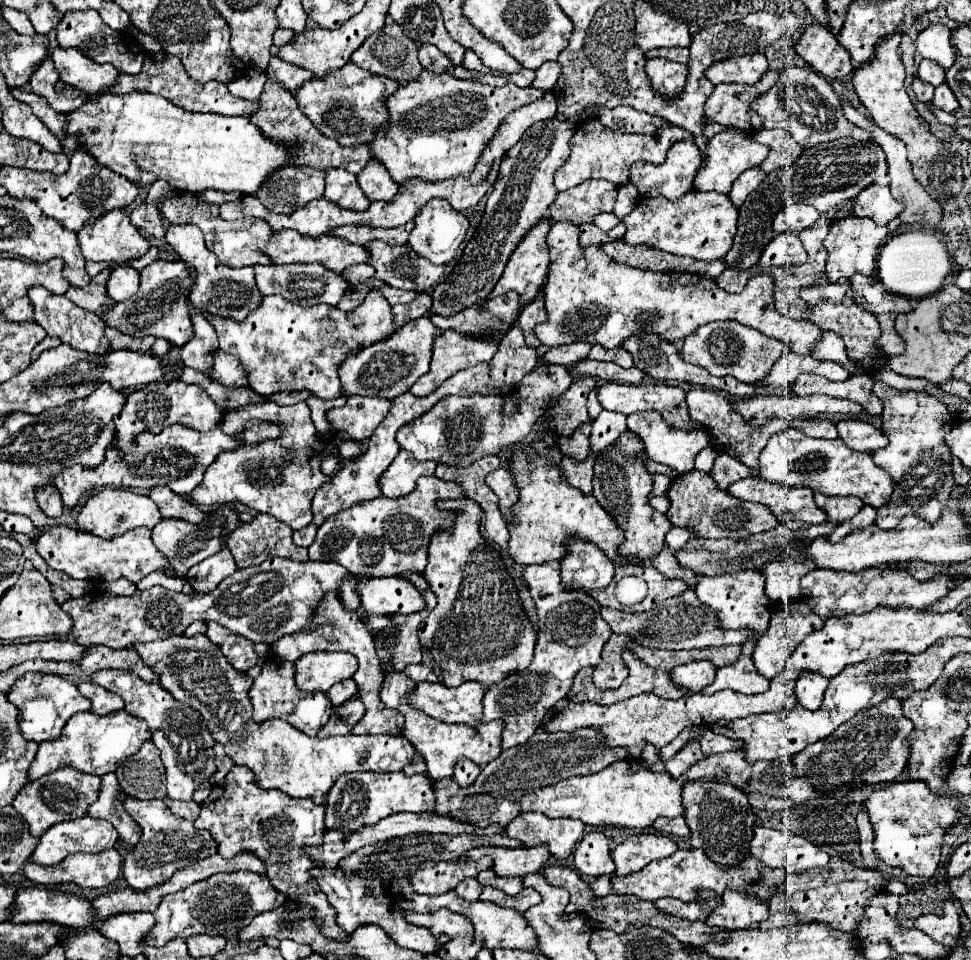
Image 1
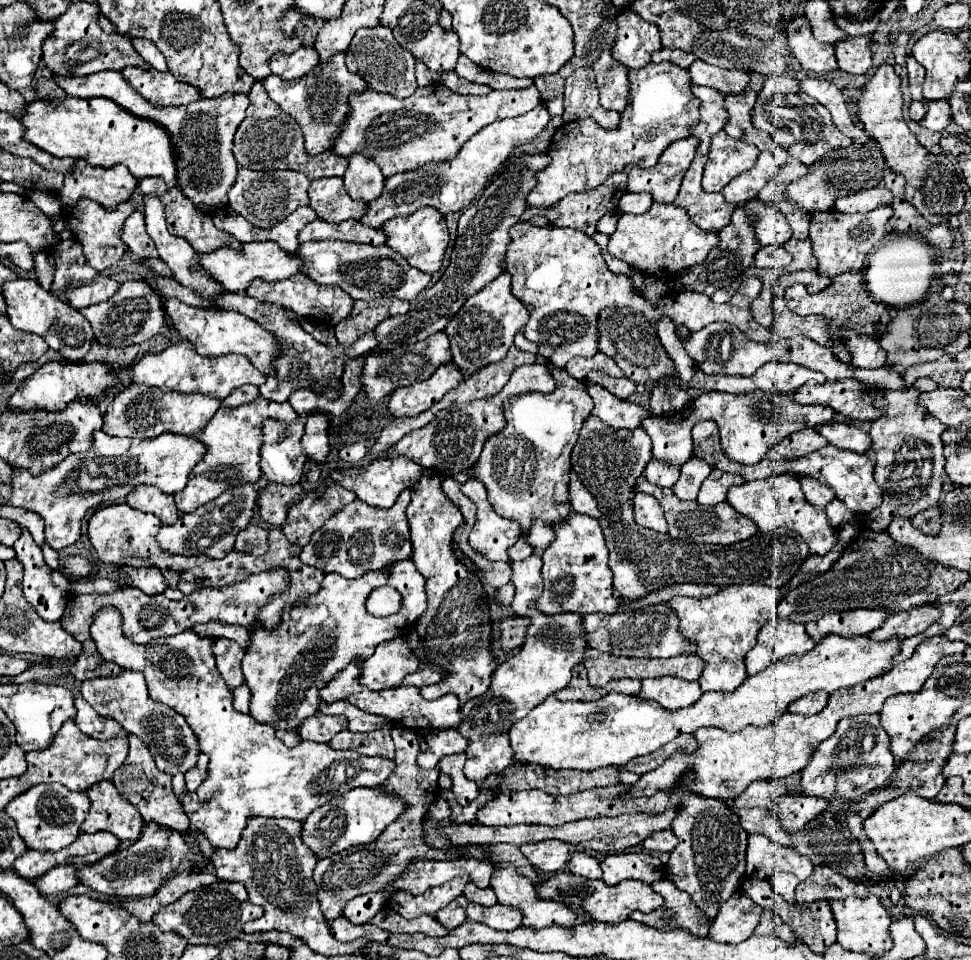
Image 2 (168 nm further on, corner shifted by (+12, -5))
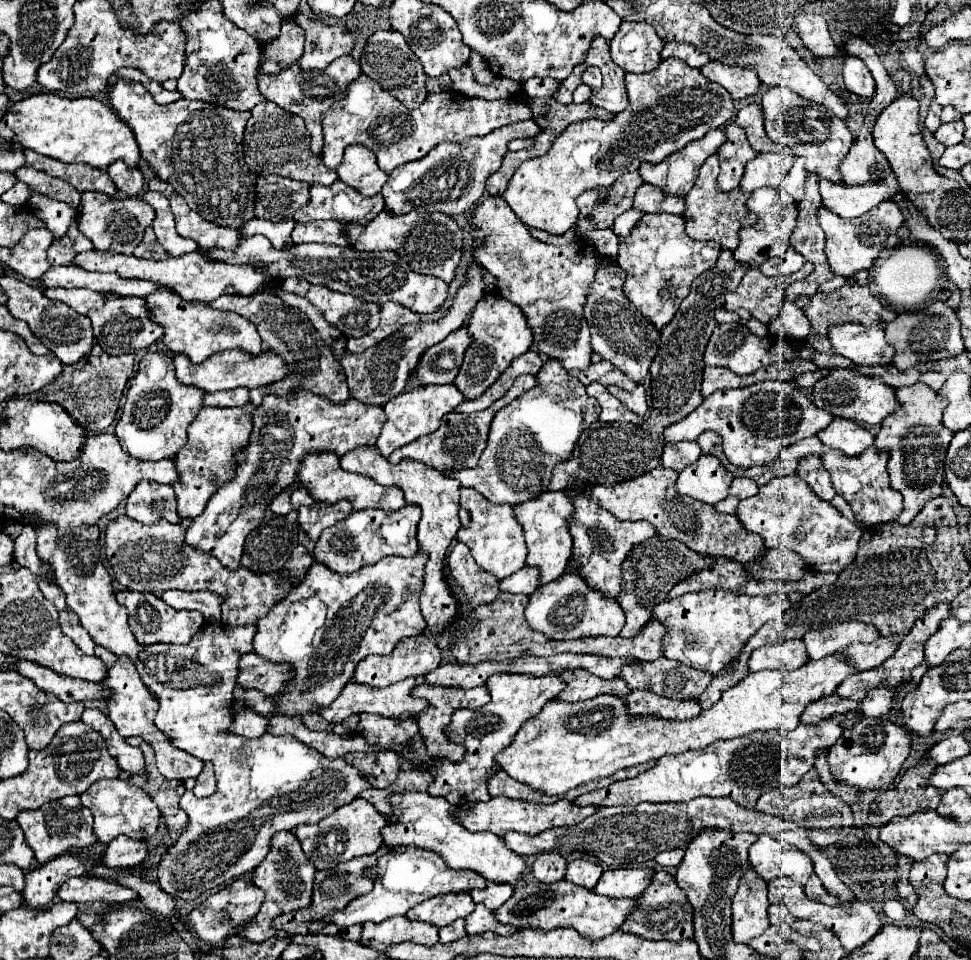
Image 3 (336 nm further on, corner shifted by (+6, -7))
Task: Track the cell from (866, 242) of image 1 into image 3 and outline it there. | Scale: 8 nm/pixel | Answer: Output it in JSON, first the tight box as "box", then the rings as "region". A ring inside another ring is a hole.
{"box":[818,201,902,277],"region":[[[882,201],[882,205],[876,205],[872,211],[858,219],[842,219],[828,211],[826,207],[820,207],[818,221],[826,233],[826,257],[836,275],[850,277],[860,269],[870,269],[872,263],[880,257],[884,249],[896,247],[896,231],[902,227],[902,213],[894,201]],[[890,243],[890,245],[886,245]]]}

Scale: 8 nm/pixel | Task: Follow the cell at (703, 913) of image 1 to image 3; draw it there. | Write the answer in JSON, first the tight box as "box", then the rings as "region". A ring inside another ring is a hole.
{"box":[620,871,694,941],"region":[[[654,871],[650,885],[638,897],[636,909],[630,913],[630,917],[626,917],[620,931],[632,933],[638,937],[646,937],[650,941],[662,941],[662,939],[680,941],[680,939],[690,939],[694,935],[692,909],[690,909],[690,903],[686,901],[686,893],[682,893],[682,889],[678,889],[674,875],[670,875],[668,871]]]}

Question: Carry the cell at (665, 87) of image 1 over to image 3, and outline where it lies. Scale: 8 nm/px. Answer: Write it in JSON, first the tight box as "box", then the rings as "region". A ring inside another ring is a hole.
{"box":[500,57,734,235],"region":[[[676,57],[664,59],[654,71],[650,73],[626,73],[626,91],[628,91],[628,107],[614,115],[610,121],[598,123],[598,149],[586,149],[586,121],[568,125],[554,141],[546,157],[524,161],[514,177],[510,179],[506,191],[500,195],[516,213],[516,217],[526,227],[544,229],[552,235],[562,235],[570,231],[578,221],[578,207],[576,197],[584,193],[586,189],[594,187],[610,187],[622,173],[636,171],[640,161],[648,163],[660,163],[668,155],[680,151],[690,141],[702,139],[710,129],[718,129],[734,115],[734,101],[730,93],[718,85],[702,77],[698,69],[688,67],[684,61],[678,61]]]}

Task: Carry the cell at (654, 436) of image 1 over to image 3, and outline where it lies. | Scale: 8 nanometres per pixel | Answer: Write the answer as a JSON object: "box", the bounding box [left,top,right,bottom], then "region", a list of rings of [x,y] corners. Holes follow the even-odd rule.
{"box":[664,381,832,467],"region":[[[762,381],[750,387],[716,391],[702,401],[702,405],[664,431],[666,441],[696,441],[700,433],[706,429],[716,431],[724,439],[724,453],[726,457],[740,467],[754,467],[766,465],[778,457],[782,447],[792,445],[794,441],[814,437],[818,431],[826,429],[832,423],[832,415],[824,409],[818,409],[810,397],[800,391],[794,383],[782,381]]]}

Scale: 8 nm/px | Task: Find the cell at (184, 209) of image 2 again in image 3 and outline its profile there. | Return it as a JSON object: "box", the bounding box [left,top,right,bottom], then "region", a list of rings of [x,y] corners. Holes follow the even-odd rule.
{"box":[148,177,238,249],"region":[[[154,177],[148,183],[148,187],[154,191],[160,191],[170,201],[170,209],[172,209],[172,215],[176,221],[178,235],[194,239],[202,249],[212,249],[212,247],[234,249],[238,245],[238,233],[234,229],[218,227],[218,225],[202,219],[184,201],[178,201],[176,191],[166,181],[160,181],[158,177]]]}

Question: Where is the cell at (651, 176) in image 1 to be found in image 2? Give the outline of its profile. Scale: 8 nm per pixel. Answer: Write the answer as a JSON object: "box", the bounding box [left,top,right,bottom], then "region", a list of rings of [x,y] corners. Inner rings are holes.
{"box":[624,137,698,203],"region":[[[688,137],[680,139],[666,147],[660,163],[650,169],[642,169],[638,165],[624,167],[628,175],[628,193],[650,193],[658,203],[672,203],[678,195],[680,181],[694,159],[698,147],[698,139]]]}

